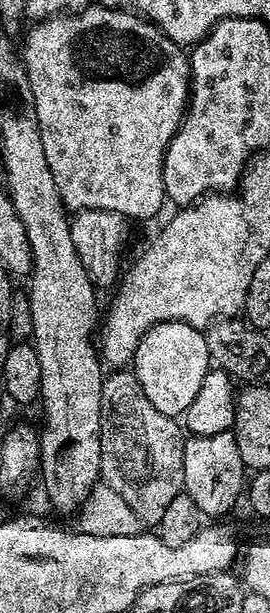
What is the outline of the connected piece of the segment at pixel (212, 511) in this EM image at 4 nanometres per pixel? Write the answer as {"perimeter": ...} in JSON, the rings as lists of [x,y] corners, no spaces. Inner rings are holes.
{"perimeter":[[[231,431],[213,433],[213,437],[191,435],[183,440],[183,460],[185,461],[185,477],[183,489],[193,499],[203,517],[209,515],[227,515],[235,507],[235,502],[241,499],[245,491],[245,468],[241,461],[241,449],[237,449],[237,441]]]}

